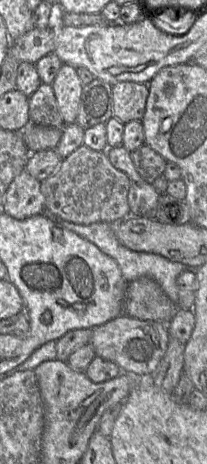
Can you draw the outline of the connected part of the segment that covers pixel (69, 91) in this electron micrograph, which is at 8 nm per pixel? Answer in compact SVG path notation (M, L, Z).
M62 64L51 85L65 125L75 123L83 89L76 67Z

